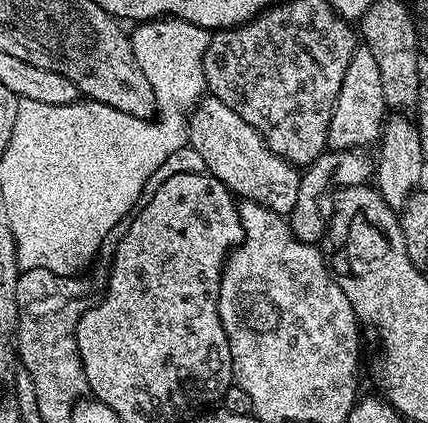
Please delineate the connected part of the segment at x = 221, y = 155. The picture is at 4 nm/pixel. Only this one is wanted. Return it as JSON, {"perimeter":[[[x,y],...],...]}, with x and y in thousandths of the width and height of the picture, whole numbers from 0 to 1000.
{"perimeter":[[[498,229],[474,232],[442,265],[435,317],[442,355],[463,364],[474,385],[470,392],[502,414],[558,473],[605,480],[647,508],[675,511],[692,480],[692,456],[701,456],[699,397],[636,362],[607,314],[589,305],[551,258],[533,258],[523,239]]]}

